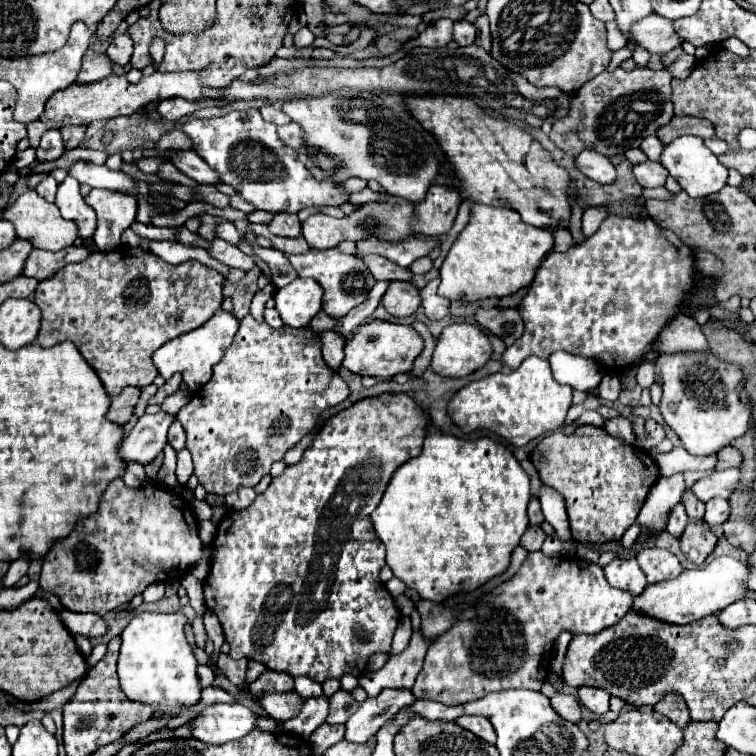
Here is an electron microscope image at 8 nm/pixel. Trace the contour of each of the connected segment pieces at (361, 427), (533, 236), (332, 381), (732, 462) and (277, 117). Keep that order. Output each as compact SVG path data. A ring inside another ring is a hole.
M385 392L379 396L363 398L363 400L355 402L353 406L349 406L347 410L331 416L323 424L323 428L315 434L315 438L313 438L311 446L305 450L303 458L295 466L287 466L281 476L273 478L269 488L263 494L259 494L249 508L231 510L225 514L225 518L217 526L217 534L213 540L211 572L203 580L203 592L205 592L207 610L211 610L219 616L225 640L229 642L229 648L231 648L229 656L233 660L241 660L241 658L255 660L255 662L265 664L265 668L269 668L269 670L285 672L285 674L291 674L293 678L309 676L311 680L323 684L325 680L341 678L343 674L351 674L351 676L359 678L367 670L367 662L369 662L371 654L391 650L391 640L393 640L393 634L395 634L401 614L395 608L395 602L393 602L391 594L387 592L387 588L379 582L379 570L385 566L385 546L383 546L383 542L379 542L377 534L373 532L369 516L381 502L381 496L383 496L393 472L399 468L399 464L421 454L423 440L427 436L427 424L429 424L429 418L423 414L423 408L413 398L409 398L409 394L405 394L405 392L399 392L399 394ZM353 626L361 626L369 634L369 640L359 640L353 634Z
M473 204L469 224L443 260L439 296L447 300L477 302L485 298L503 298L515 294L533 282L535 270L551 248L551 230L525 224L511 208Z
M247 314L213 378L175 418L187 432L187 450L193 454L199 484L211 494L227 496L241 486L257 486L271 464L313 430L319 414L347 396L345 380L321 356L319 332L287 326L273 330Z
M723 448L717 454L717 466L715 470L727 470L727 468L737 468L741 466L741 452L737 448Z
M271 104L263 106L259 112L261 112L263 120L267 120L267 122L273 122L273 124L277 124L277 126L281 126L281 124L287 124L287 122L291 120L291 118L287 118L287 114L283 114L283 110L279 110L279 108L271 106Z

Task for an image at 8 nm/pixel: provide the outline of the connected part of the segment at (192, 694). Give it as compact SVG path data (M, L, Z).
M143 612L134 617L121 634L119 652L119 684L125 696L133 702L149 704L157 716L173 714L177 708L195 706L201 702L201 684L197 678L197 658L185 636L189 618L183 612Z

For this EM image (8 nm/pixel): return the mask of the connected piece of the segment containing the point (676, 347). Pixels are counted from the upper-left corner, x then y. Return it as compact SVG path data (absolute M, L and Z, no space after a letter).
M675 316L661 330L657 338L657 346L661 352L685 352L685 350L709 350L709 344L699 328L699 324L691 316Z

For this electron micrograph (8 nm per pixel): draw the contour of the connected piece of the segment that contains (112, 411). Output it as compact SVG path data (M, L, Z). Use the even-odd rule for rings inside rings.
M133 386L125 388L119 396L111 398L111 408L107 412L107 418L121 426L127 424L129 418L133 416L133 408L135 408L137 400L139 400L139 388L133 388Z

